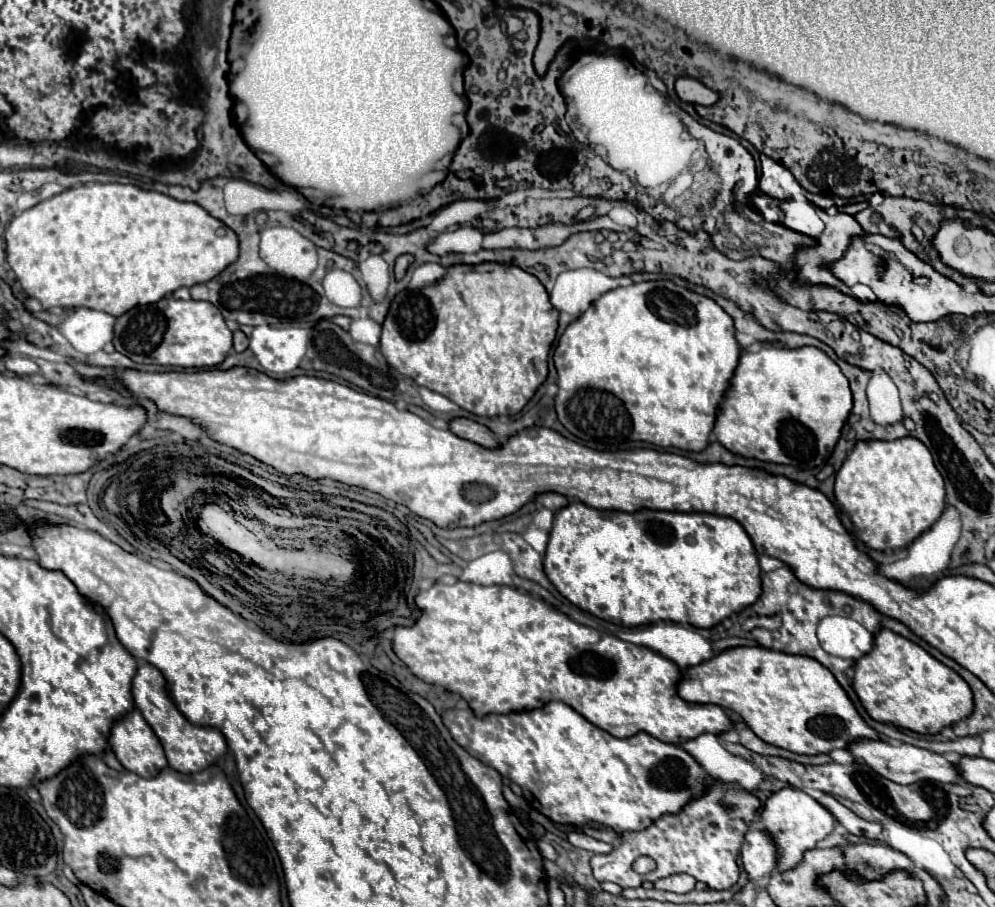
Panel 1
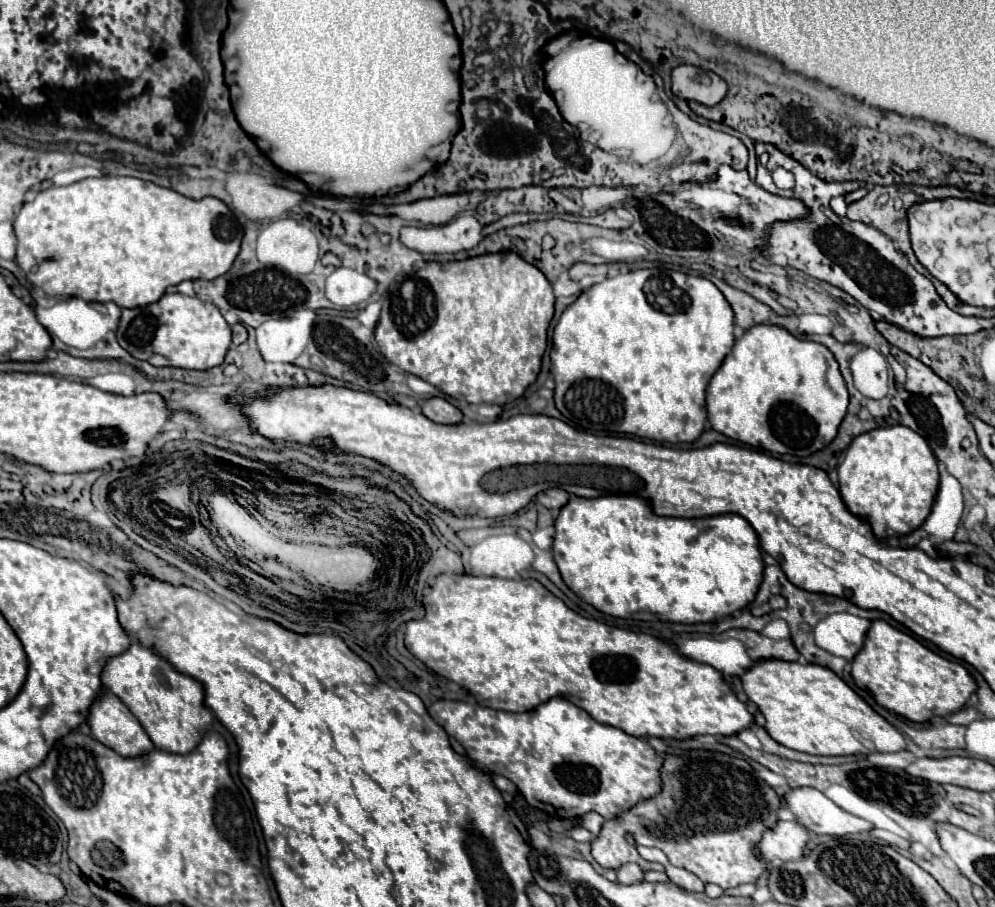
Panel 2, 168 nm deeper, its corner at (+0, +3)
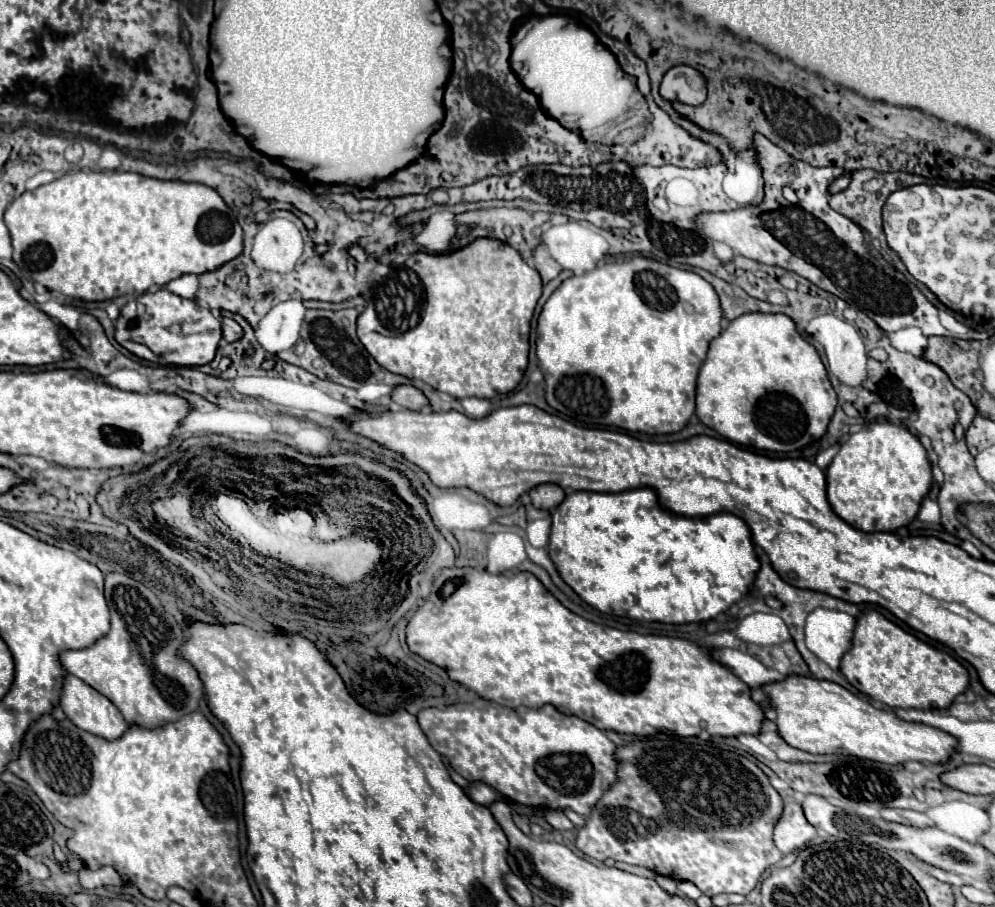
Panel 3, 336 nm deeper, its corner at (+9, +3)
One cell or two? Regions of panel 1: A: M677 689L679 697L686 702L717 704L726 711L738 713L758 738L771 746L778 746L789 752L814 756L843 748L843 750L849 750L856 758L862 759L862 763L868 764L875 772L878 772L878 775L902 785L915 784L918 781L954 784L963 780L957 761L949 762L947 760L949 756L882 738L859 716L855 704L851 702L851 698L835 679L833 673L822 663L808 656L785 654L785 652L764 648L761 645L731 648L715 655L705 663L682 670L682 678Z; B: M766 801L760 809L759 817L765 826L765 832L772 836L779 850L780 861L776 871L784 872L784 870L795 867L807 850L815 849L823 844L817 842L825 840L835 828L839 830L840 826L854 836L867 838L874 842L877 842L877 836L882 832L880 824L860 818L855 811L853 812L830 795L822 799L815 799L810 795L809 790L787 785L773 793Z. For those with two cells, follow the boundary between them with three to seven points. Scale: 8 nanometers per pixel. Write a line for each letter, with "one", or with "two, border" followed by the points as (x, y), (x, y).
A: two, border (882, 739), (859, 739), (851, 743), (848, 749)
B: two, border (818, 799), (829, 811), (840, 825)

